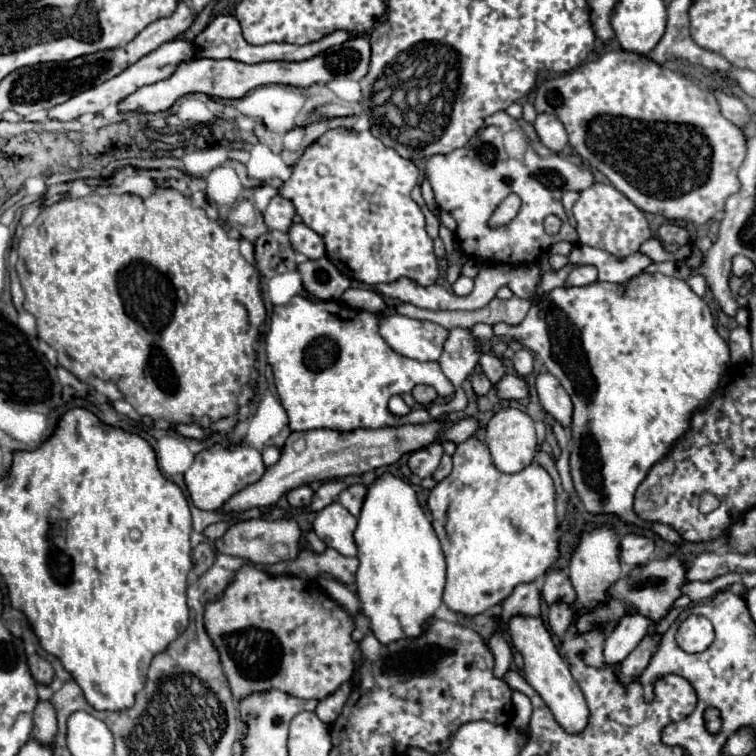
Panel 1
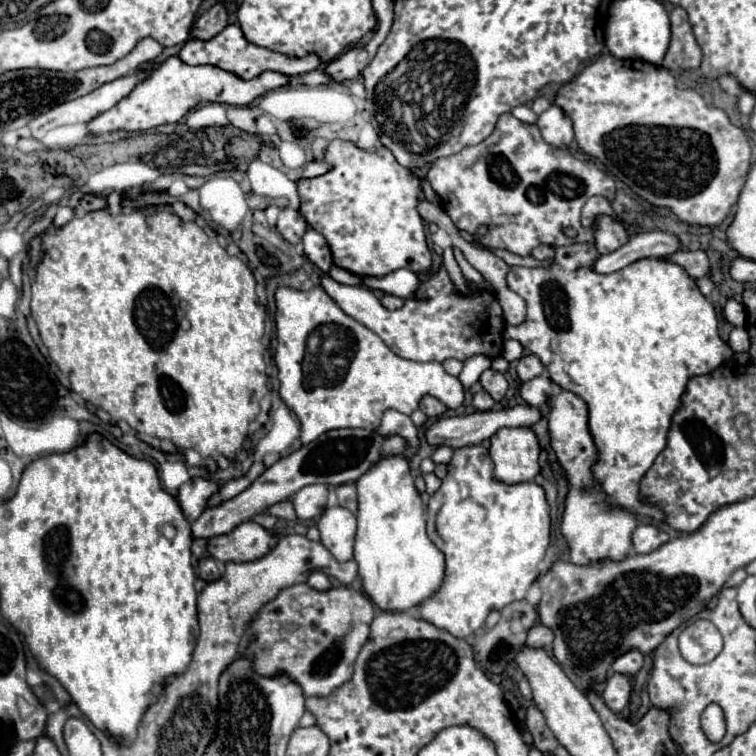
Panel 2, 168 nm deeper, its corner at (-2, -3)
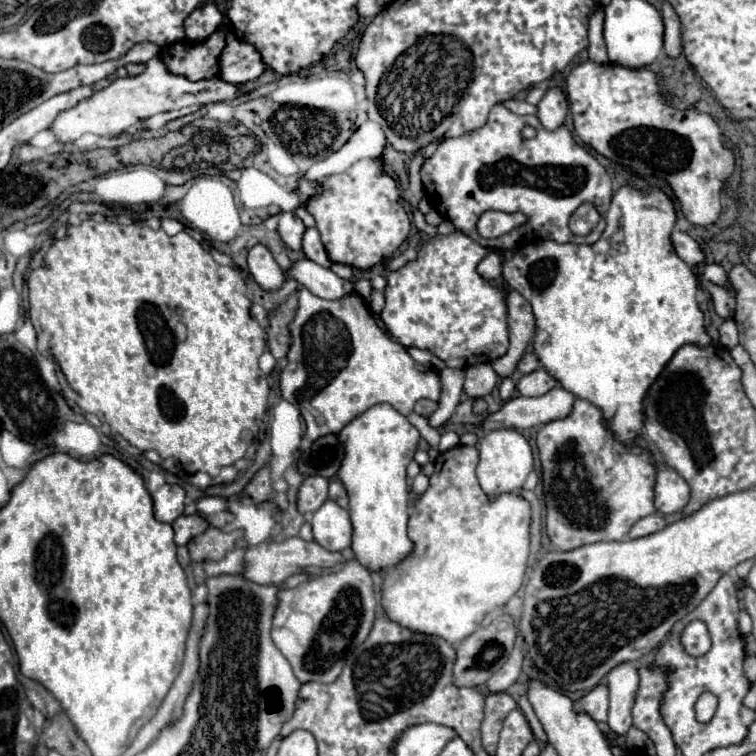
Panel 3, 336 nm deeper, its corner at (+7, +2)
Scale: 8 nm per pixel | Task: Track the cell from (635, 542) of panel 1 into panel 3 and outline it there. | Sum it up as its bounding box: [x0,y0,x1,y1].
[629,514,665,538]

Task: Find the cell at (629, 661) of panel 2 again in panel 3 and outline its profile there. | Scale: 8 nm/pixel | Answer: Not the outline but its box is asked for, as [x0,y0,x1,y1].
[607,662,639,736]

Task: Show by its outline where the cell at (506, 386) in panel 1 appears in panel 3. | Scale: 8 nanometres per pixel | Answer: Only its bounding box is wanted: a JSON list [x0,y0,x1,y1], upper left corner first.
[517,368,557,396]

